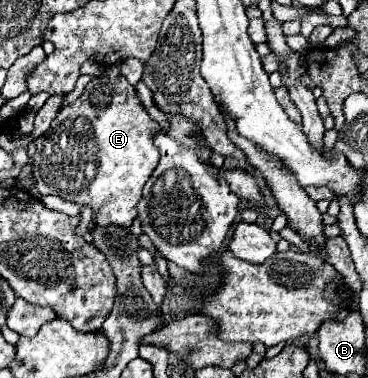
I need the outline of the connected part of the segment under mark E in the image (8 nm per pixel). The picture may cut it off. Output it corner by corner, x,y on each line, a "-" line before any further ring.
92,79
82,97
66,105
52,121
52,129
34,141
36,153
32,157
32,175
36,189
40,195
58,195
78,205
90,205
94,211
94,223
98,227
130,227
138,215
136,205
142,197
142,187
160,159
158,147
152,139
158,129
160,125
144,111
134,87
126,79

